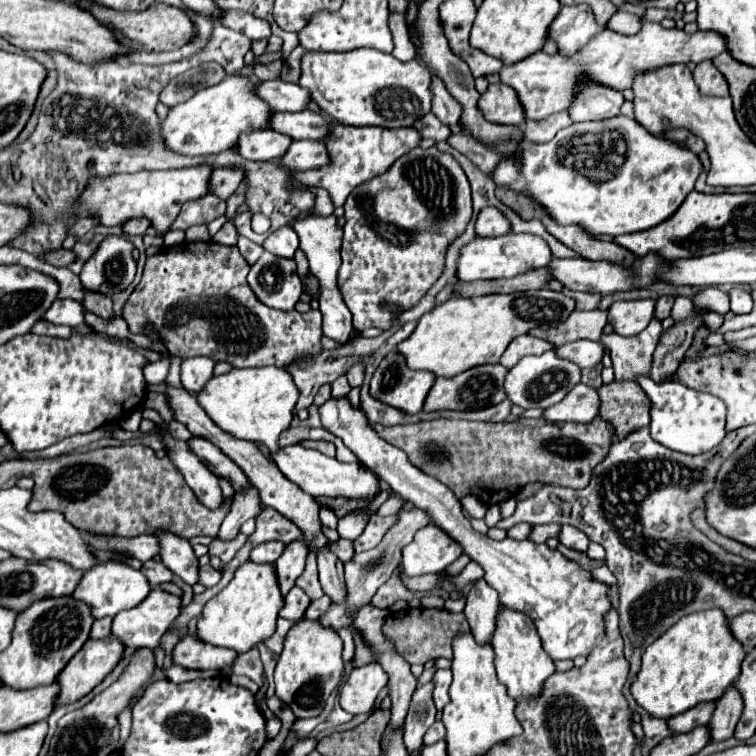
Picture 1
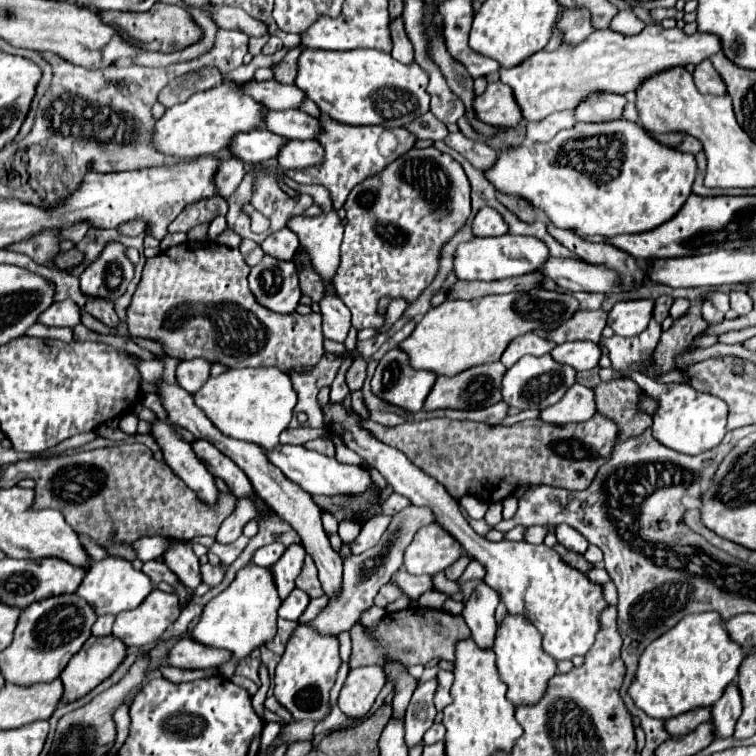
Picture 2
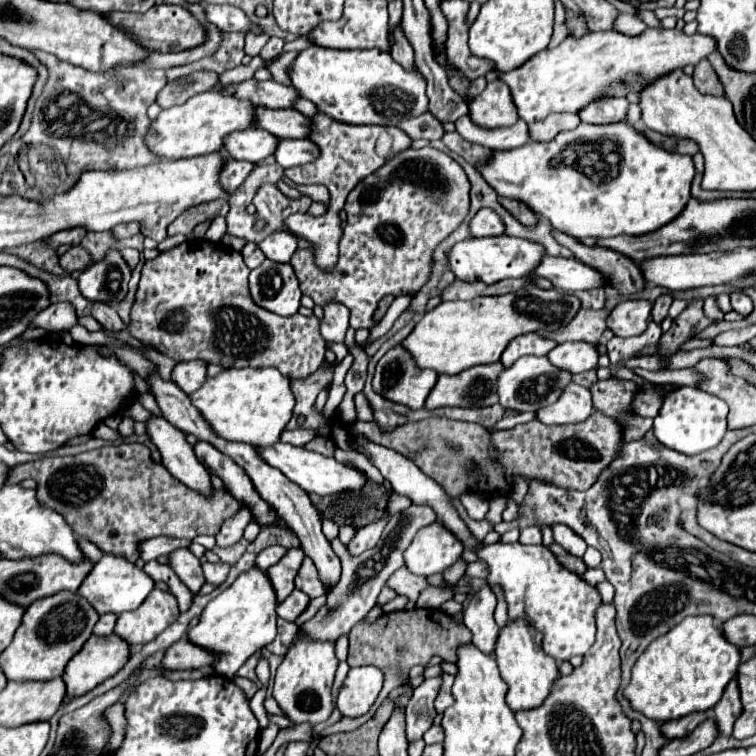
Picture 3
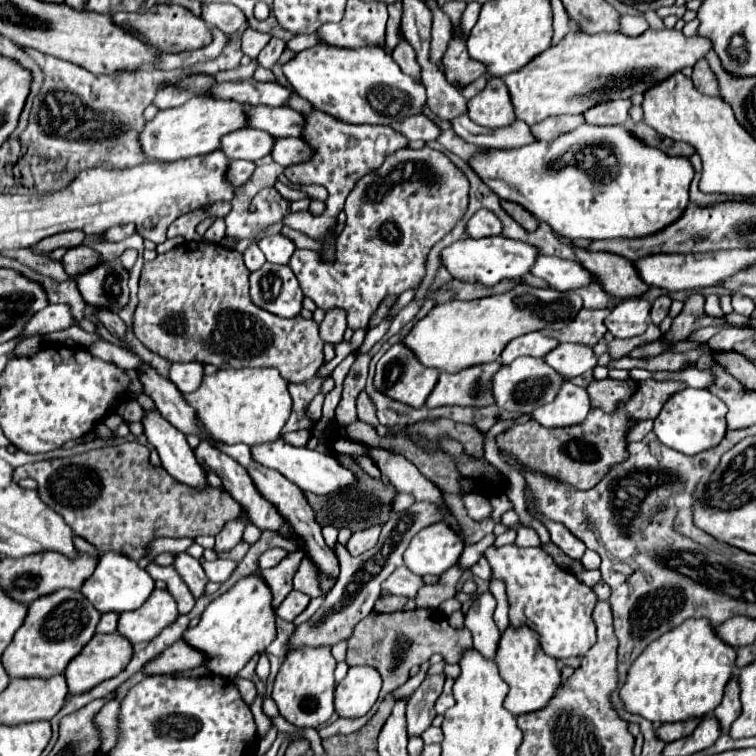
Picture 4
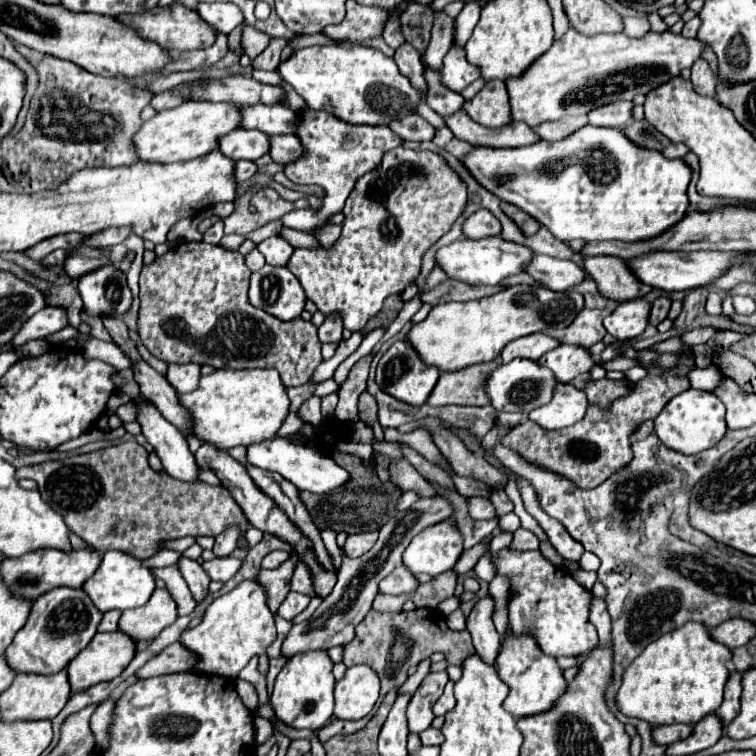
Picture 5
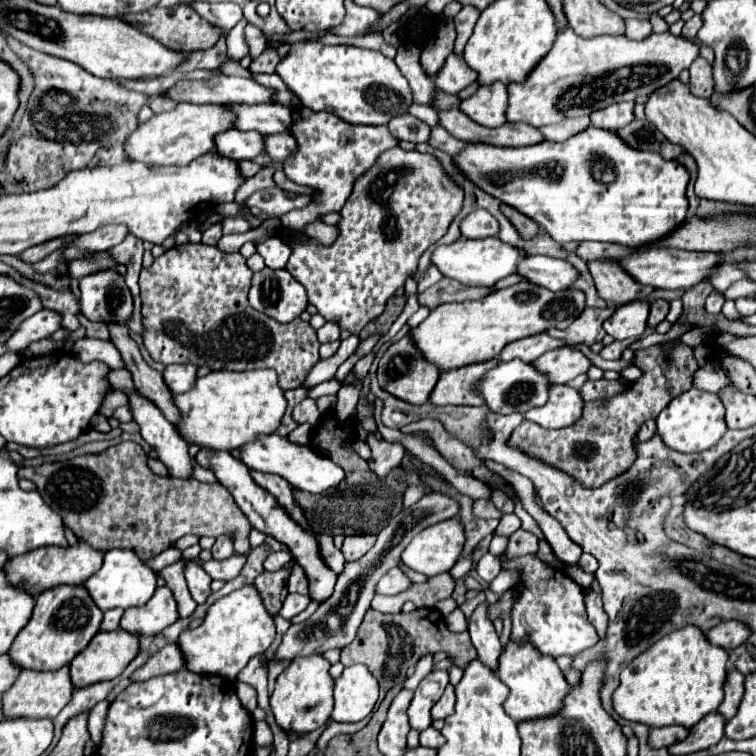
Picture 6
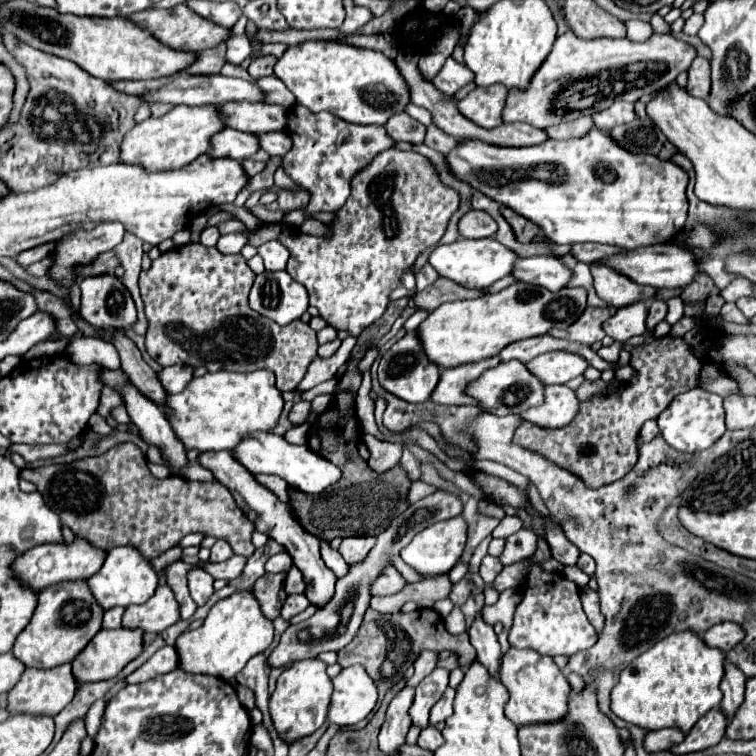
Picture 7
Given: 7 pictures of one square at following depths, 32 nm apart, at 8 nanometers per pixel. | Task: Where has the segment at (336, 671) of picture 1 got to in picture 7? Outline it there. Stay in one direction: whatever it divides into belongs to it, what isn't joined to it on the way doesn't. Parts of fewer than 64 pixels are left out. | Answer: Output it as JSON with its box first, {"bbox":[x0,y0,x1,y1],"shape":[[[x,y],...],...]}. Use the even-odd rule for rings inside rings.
{"bbox":[270,658,330,744],"shape":[[[312,658],[306,662],[294,662],[294,666],[288,666],[280,674],[276,690],[270,696],[270,718],[278,736],[286,744],[292,744],[310,736],[326,722],[328,706],[330,706],[330,678],[326,674],[326,664]]]}

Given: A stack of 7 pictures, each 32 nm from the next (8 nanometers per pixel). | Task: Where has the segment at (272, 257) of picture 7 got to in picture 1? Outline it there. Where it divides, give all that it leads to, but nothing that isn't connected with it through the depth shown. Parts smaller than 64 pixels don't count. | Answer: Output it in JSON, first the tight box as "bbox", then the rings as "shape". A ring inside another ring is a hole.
{"bbox":[262,226,298,258],"shape":[[[282,226],[264,240],[262,248],[280,258],[294,258],[294,252],[298,250],[298,236],[290,226]]]}

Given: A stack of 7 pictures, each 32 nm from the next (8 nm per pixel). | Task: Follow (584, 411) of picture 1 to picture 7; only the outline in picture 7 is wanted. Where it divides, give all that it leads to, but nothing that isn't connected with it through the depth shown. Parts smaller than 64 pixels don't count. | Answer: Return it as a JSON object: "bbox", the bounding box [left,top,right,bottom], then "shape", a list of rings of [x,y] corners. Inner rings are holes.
{"bbox":[520,386,578,426],"shape":[[[546,386],[544,390],[544,402],[540,406],[534,406],[530,410],[524,410],[520,416],[522,420],[534,422],[538,426],[566,426],[570,418],[578,412],[578,398],[574,390],[566,386]]]}

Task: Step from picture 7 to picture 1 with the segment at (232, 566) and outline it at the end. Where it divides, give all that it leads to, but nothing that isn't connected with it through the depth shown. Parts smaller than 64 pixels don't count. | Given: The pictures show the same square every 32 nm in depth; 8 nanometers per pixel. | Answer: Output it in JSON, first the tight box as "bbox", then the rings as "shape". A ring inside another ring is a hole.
{"bbox":[200,564,222,588],"shape":[[[206,564],[206,566],[200,566],[200,584],[204,584],[206,588],[210,588],[210,586],[216,586],[216,584],[220,582],[220,578],[222,578],[222,572],[220,572],[220,570],[212,568],[210,564]]]}

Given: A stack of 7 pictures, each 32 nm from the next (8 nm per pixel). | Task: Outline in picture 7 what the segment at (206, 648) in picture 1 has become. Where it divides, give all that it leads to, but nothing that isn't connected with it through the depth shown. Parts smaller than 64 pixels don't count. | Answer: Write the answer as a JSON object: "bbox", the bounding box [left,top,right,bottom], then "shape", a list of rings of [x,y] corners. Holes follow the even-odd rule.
{"bbox":[126,646,178,684],"shape":[[[164,646],[160,648],[146,664],[142,664],[138,670],[134,670],[128,678],[126,684],[138,684],[138,682],[146,682],[150,678],[156,678],[160,674],[166,674],[170,670],[178,668],[178,654],[174,650],[174,646]]]}

